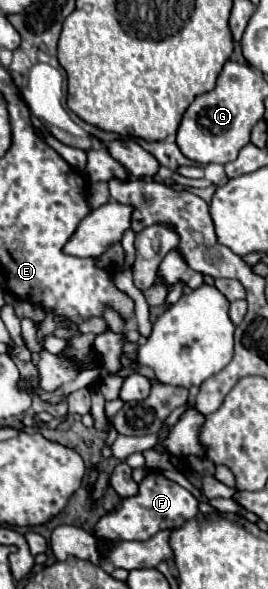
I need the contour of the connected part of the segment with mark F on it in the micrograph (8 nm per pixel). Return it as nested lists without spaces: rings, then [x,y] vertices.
[[[149,470],[145,480],[139,484],[139,494],[125,498],[123,506],[105,514],[95,528],[95,536],[101,544],[117,542],[117,540],[149,540],[161,530],[173,530],[183,526],[187,520],[197,516],[197,498],[191,496],[179,484],[167,480],[159,470]]]

